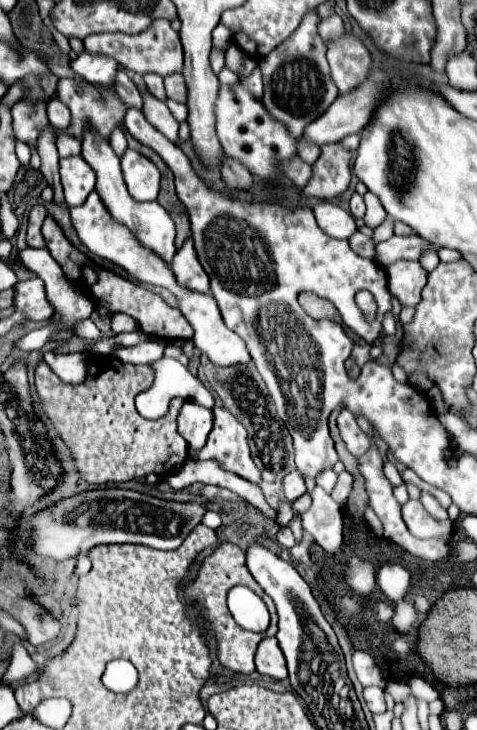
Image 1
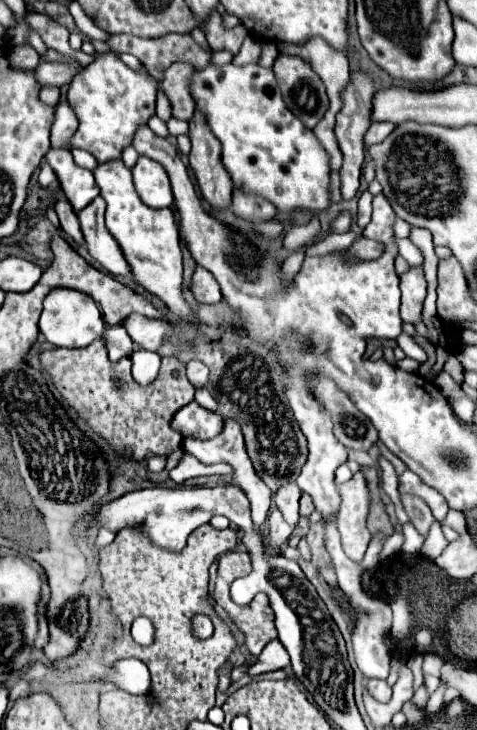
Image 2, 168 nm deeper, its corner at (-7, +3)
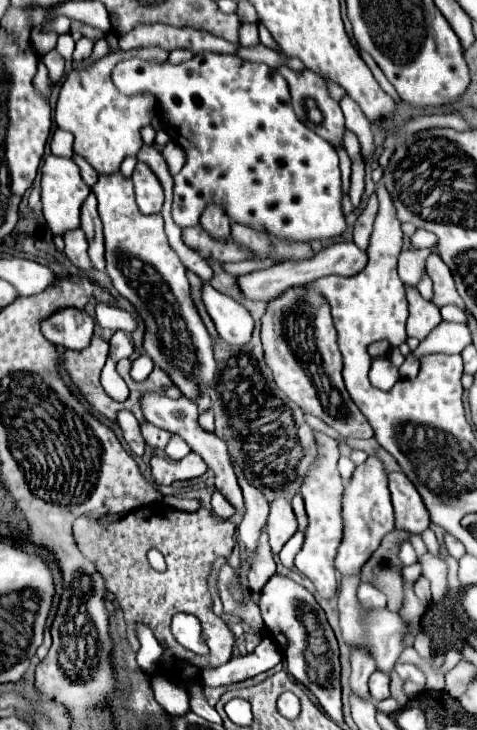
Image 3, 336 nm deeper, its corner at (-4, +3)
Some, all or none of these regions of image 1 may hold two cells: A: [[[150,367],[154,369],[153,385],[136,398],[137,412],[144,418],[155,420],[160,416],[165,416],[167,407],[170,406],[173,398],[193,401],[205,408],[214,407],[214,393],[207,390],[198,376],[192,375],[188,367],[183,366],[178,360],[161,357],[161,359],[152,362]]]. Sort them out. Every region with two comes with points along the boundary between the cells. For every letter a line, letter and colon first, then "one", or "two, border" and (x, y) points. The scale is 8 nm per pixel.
A: one

